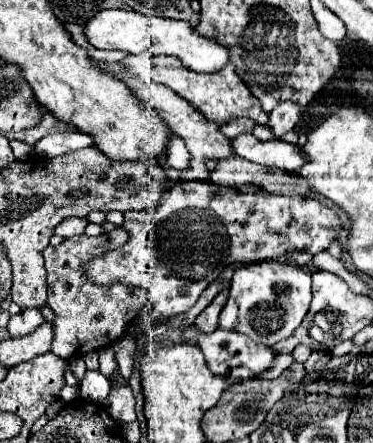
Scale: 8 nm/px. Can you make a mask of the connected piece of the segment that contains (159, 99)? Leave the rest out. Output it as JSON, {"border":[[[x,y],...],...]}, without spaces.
{"border":[[[101,64],[101,66],[103,66],[109,74],[113,74],[115,78],[123,80],[123,82],[137,94],[137,98],[139,98],[143,104],[155,108],[155,110],[161,114],[161,118],[167,122],[167,126],[171,126],[171,130],[175,130],[175,134],[185,140],[185,146],[187,146],[187,150],[191,152],[193,160],[191,160],[191,168],[185,170],[185,172],[181,174],[181,178],[185,178],[185,180],[206,181],[210,177],[210,171],[206,167],[206,161],[209,160],[209,158],[213,158],[213,160],[227,158],[227,156],[233,154],[231,142],[221,134],[219,126],[213,124],[213,122],[207,122],[189,102],[185,102],[183,98],[179,98],[173,90],[167,90],[167,86],[159,86],[159,84],[153,84],[153,82],[139,82],[139,80],[131,78],[127,72],[123,72],[119,64]]]}

